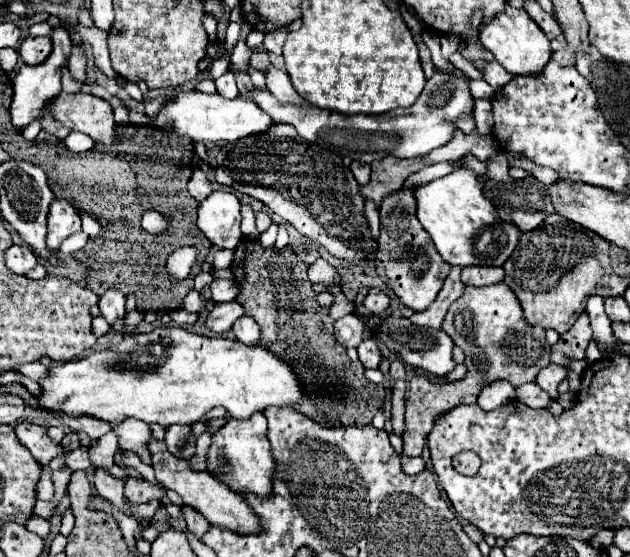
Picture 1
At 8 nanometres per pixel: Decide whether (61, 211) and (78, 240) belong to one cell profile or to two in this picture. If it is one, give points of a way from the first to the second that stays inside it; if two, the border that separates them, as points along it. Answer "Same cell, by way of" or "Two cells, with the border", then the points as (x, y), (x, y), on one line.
Two cells, with the border (57, 253), (61, 243), (67, 237), (82, 231)

